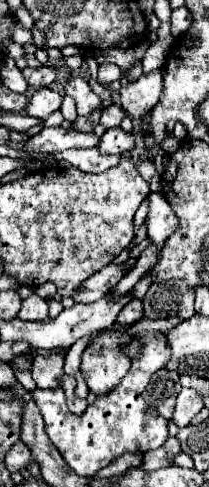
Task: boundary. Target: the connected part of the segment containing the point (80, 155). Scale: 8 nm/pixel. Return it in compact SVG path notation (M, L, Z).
M68 149L68 151L60 151L52 155L56 161L64 159L70 161L74 167L88 171L88 173L100 173L106 171L114 165L118 165L120 155L100 155L96 149Z

